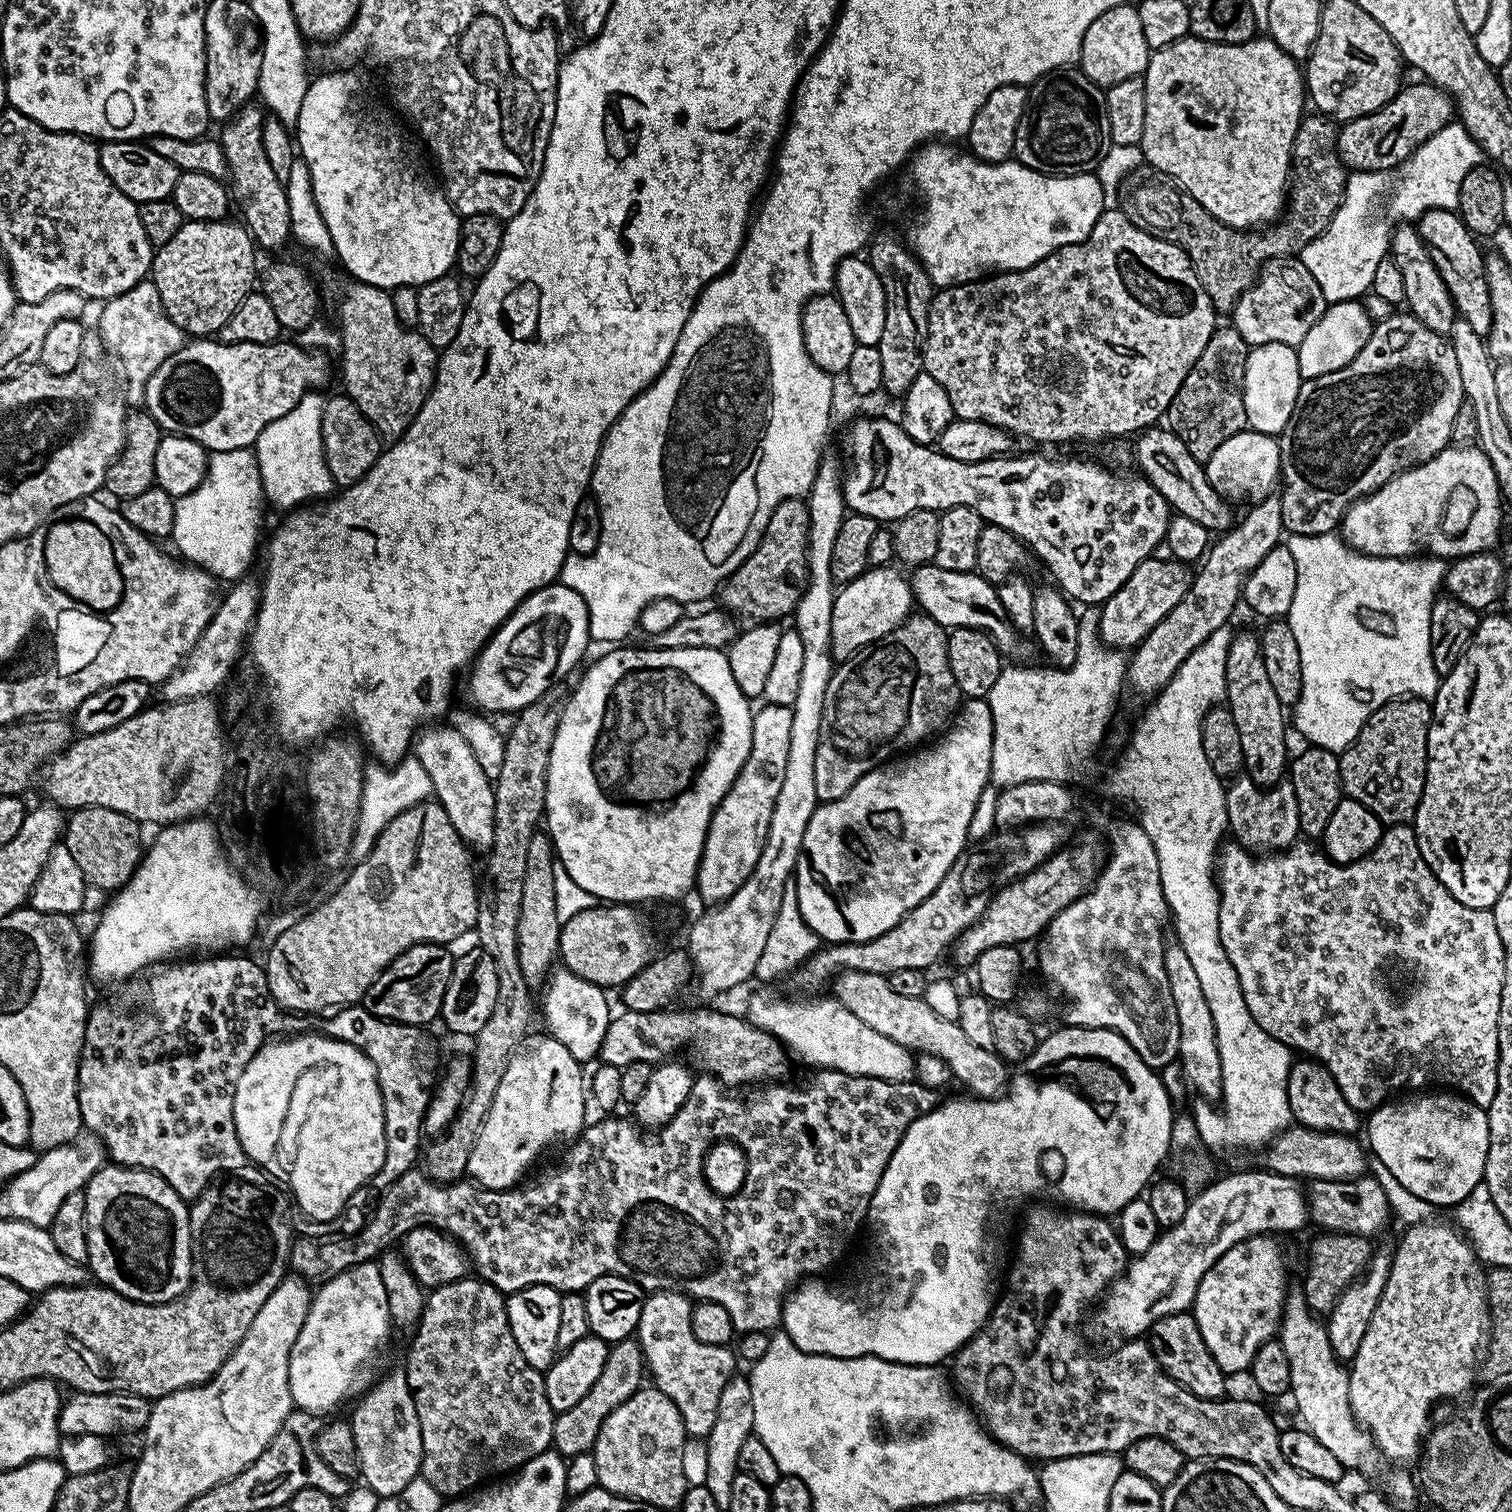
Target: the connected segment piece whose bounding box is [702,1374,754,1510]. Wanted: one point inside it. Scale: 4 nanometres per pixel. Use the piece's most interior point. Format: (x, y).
(735, 1420)

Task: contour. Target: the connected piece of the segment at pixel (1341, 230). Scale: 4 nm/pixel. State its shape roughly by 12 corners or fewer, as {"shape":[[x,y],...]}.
{"shape":[[1351,171],[1298,253],[1329,305],[1360,300],[1391,251],[1387,175]]}

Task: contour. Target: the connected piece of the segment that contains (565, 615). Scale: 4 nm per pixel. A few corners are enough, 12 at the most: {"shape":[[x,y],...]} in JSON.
{"shape":[[559,582],[532,592],[475,664],[572,664],[589,611]]}

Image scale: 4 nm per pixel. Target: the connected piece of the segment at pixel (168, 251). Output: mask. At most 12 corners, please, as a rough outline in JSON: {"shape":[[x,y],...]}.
{"shape":[[189,220],[155,249],[166,314],[208,338],[253,291],[243,223]]}

